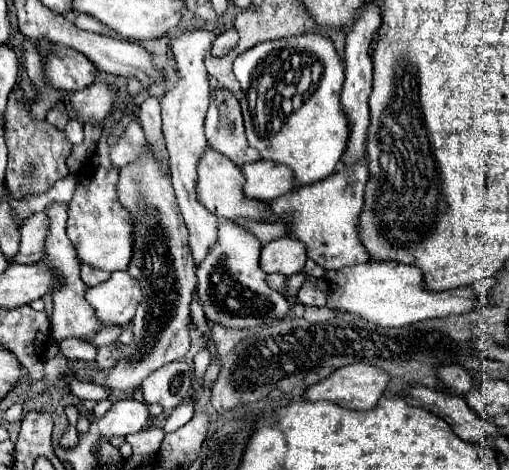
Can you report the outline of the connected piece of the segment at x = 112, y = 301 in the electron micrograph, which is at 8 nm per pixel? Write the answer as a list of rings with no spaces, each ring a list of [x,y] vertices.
[[[114,271],[108,281],[90,287],[86,301],[106,325],[128,325],[142,301],[140,283],[128,271]]]

